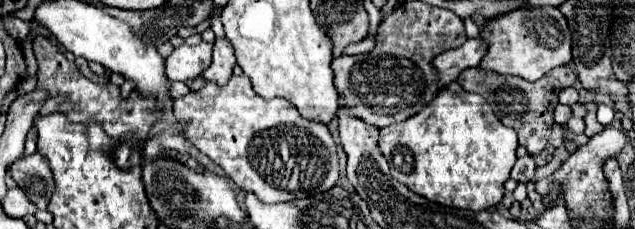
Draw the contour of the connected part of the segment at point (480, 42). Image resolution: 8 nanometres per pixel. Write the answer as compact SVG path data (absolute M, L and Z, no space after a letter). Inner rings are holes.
M467 38L467 42L463 46L441 52L439 56L435 56L433 64L439 72L439 86L443 88L451 80L457 80L457 76L465 68L479 66L479 62L483 60L485 54L487 54L487 44L483 38Z

